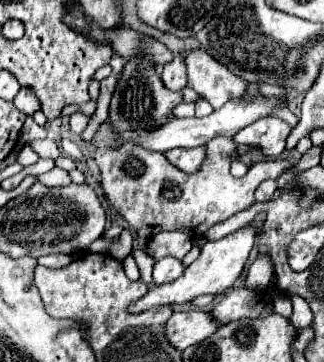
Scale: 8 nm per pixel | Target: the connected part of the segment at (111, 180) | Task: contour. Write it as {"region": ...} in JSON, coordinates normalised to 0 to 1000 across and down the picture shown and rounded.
{"region":[[[321,340],[284,384],[296,456],[309,467],[309,511],[327,550],[383,599],[426,660],[463,660],[463,649],[494,638],[580,638],[599,660],[617,660],[654,622],[778,572],[790,561],[784,528],[815,494],[858,494],[877,472],[901,467],[901,450],[883,439],[802,445],[778,456],[753,489],[716,489],[710,439],[735,434],[735,401],[716,378],[660,378],[636,401],[630,456],[599,483],[574,483],[537,456],[519,456],[500,423],[420,412],[420,401],[321,412],[321,390],[346,378],[340,356],[346,351]]]}

